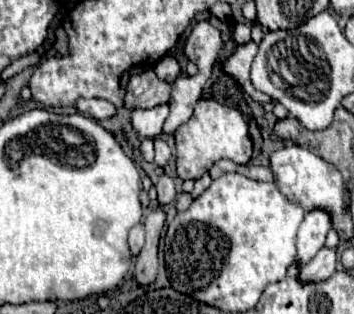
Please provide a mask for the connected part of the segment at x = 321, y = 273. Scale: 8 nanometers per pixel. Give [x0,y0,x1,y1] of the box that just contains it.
[301,247,337,281]

